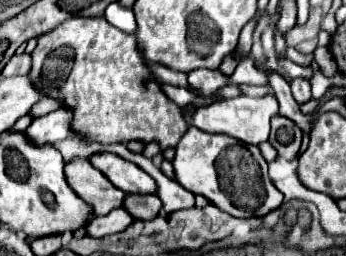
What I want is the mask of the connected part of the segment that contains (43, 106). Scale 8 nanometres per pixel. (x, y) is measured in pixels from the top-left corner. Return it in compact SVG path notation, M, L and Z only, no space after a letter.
M44 96L43 99L39 100L30 110L29 114L33 118L40 117L42 115L48 114L62 106L62 103L57 99L52 99Z

